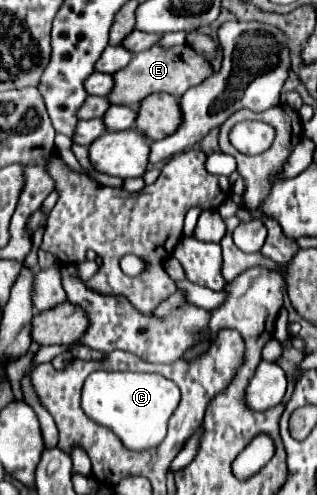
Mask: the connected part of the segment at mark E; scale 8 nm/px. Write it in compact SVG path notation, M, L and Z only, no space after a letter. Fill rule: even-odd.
M187 44L175 46L171 50L161 50L161 48L149 48L145 52L139 52L137 56L131 58L131 64L127 68L121 68L115 72L115 88L107 94L111 104L125 104L129 108L135 108L145 96L153 92L167 92L175 98L179 98L187 88L201 84L205 78L213 74L213 68L207 60L203 60L197 52L193 52Z

